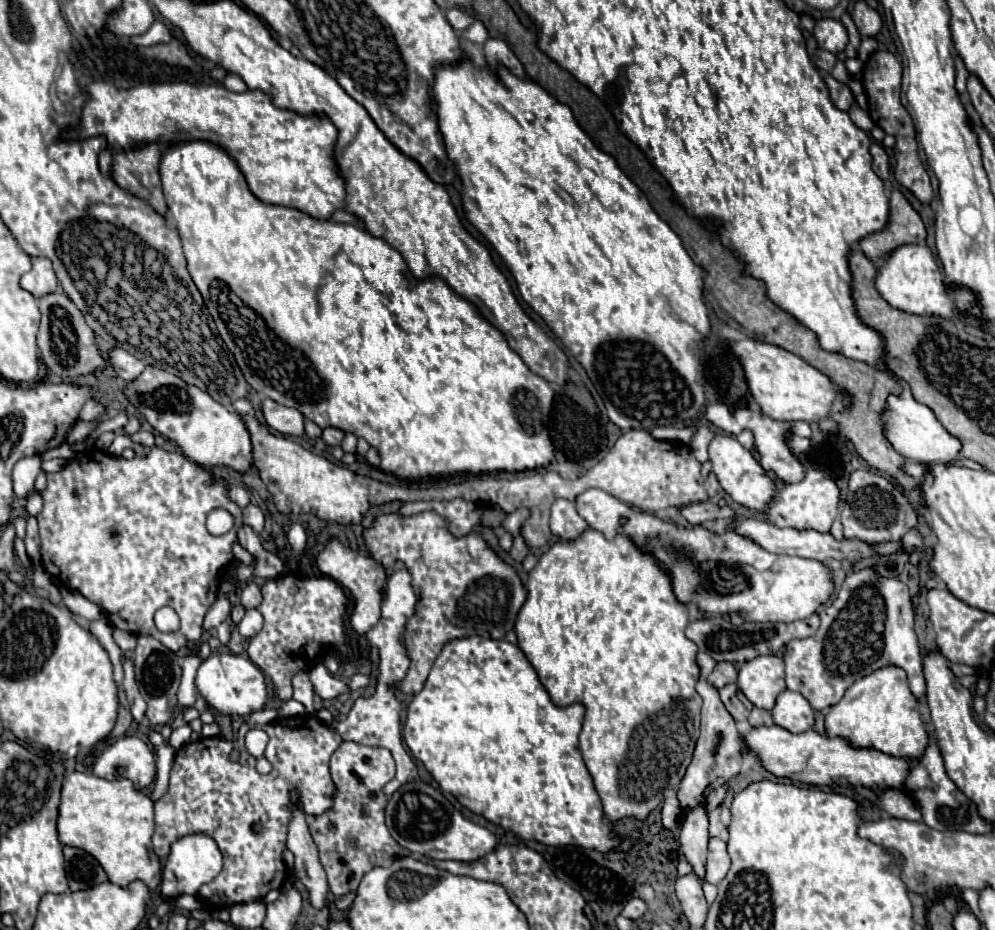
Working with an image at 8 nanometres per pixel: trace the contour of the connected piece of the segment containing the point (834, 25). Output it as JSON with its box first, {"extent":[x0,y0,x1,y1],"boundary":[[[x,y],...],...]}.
{"extent":[813,19,847,53],"boundary":[[[819,19],[815,23],[815,29],[813,29],[813,35],[819,43],[821,49],[827,49],[831,53],[841,53],[845,51],[845,45],[847,45],[847,31],[843,27],[841,21],[837,19]]]}

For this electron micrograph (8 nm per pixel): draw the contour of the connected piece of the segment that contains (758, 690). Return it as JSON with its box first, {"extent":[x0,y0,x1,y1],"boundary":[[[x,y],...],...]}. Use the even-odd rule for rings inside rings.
{"extent":[737,655,787,711],"boundary":[[[765,655],[747,661],[739,669],[737,685],[753,705],[771,711],[777,695],[787,689],[783,659],[779,655]]]}

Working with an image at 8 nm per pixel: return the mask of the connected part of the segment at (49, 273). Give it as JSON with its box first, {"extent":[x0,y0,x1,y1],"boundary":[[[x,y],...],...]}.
{"extent":[19,257,57,299],"boundary":[[[43,257],[33,259],[33,269],[21,277],[19,285],[25,291],[29,291],[35,299],[41,299],[43,295],[53,293],[57,289],[57,277],[51,267],[51,261]]]}

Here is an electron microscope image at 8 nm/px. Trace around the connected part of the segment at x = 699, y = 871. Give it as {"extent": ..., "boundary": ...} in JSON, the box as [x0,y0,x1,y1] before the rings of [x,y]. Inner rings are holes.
{"extent":[679,807,709,879],"boundary":[[[697,807],[693,811],[687,811],[681,823],[681,835],[679,835],[679,845],[685,855],[685,859],[691,863],[693,873],[703,879],[705,875],[705,859],[707,859],[707,841],[709,841],[709,831],[707,831],[709,819],[703,807]]]}

